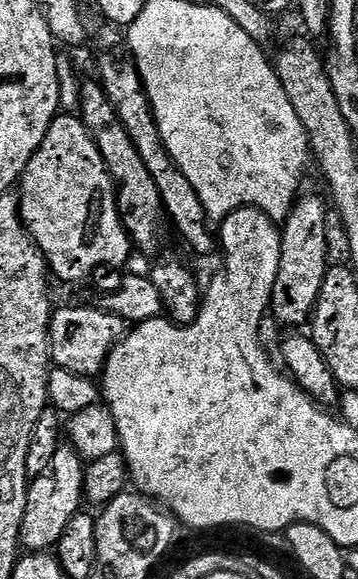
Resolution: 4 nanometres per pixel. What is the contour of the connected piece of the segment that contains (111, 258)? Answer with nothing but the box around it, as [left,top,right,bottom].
[18,116,133,281]

